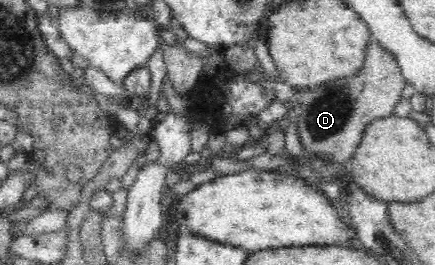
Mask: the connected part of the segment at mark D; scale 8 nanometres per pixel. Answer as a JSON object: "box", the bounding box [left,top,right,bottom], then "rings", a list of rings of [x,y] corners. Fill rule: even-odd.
{"box":[297,38,407,167],"rings":[[[371,38],[362,69],[357,74],[297,89],[300,105],[297,122],[302,145],[312,153],[332,159],[339,167],[346,167],[368,125],[373,120],[393,116],[405,83],[407,80],[402,75],[397,58]]]}

